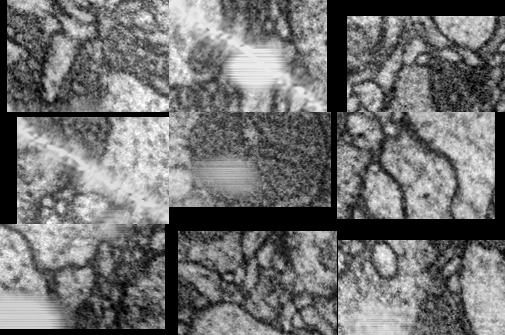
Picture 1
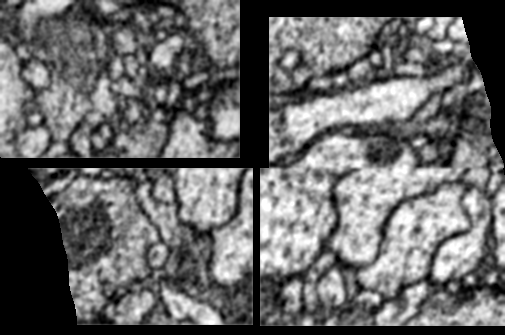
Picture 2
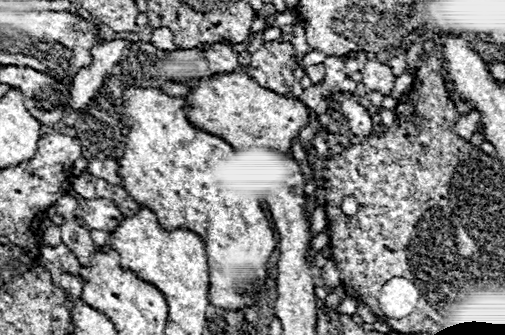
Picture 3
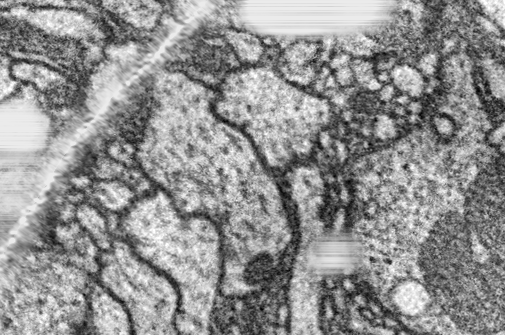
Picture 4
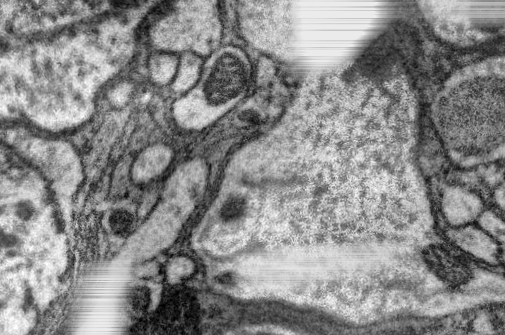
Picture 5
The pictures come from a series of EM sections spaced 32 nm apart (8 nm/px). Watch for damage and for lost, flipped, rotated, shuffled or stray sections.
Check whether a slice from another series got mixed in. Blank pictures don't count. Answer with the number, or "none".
5

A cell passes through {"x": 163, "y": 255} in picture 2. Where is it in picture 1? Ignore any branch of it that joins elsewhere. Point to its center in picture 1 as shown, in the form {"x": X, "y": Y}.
{"x": 144, "y": 19}

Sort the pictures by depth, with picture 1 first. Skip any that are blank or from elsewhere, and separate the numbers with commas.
1, 4, 3, 2

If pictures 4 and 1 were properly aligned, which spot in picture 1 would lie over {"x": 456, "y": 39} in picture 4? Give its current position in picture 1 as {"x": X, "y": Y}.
{"x": 412, "y": 55}

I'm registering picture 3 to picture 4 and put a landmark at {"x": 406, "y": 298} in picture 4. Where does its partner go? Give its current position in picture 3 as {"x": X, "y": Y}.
{"x": 395, "y": 298}

